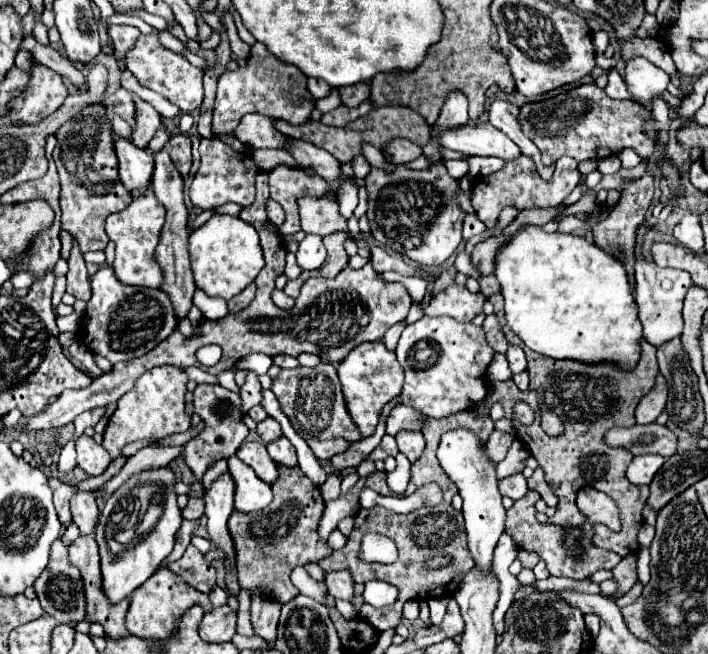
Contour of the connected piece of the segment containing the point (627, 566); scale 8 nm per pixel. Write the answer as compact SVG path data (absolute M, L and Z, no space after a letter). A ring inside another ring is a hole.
M632 553L632 555L624 557L624 559L616 565L616 569L612 571L612 573L614 573L614 579L616 579L616 581L618 581L618 585L620 585L620 589L616 591L614 599L618 599L618 597L620 597L620 595L624 595L626 591L630 591L630 587L638 581L636 563L638 563L638 555L636 555L636 553Z

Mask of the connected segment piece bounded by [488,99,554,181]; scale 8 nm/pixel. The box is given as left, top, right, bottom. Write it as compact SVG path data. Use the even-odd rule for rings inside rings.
M494 99L488 107L488 121L490 125L494 125L496 129L500 129L504 135L508 135L524 155L528 155L534 165L536 165L536 171L538 175L544 179L544 181L550 181L552 179L552 173L554 173L554 165L546 167L540 159L540 151L538 147L528 139L524 137L522 129L520 129L520 123L518 123L518 107L514 107L512 103L508 101L500 101L500 99Z

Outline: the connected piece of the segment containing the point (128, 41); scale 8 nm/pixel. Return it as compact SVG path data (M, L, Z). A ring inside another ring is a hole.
M110 25L110 27L108 27L108 35L112 37L112 41L114 41L114 47L116 47L114 59L125 59L126 51L129 51L130 47L134 45L136 37L140 35L140 31L138 31L136 27Z

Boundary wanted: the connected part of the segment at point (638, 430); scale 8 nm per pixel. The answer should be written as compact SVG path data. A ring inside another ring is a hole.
M658 423L648 425L632 425L632 427L612 427L604 441L608 447L624 447L632 455L648 455L656 453L662 457L670 457L676 453L676 435Z

